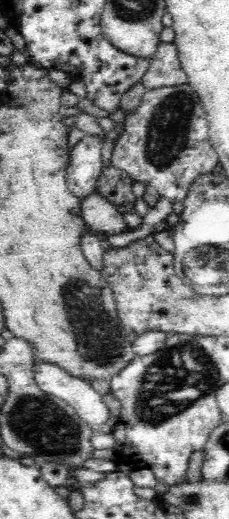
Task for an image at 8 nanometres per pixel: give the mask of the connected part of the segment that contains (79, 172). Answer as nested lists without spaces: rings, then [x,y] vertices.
[[[85,135],[70,152],[67,184],[70,191],[82,201],[95,191],[102,169],[102,141],[95,135]]]

